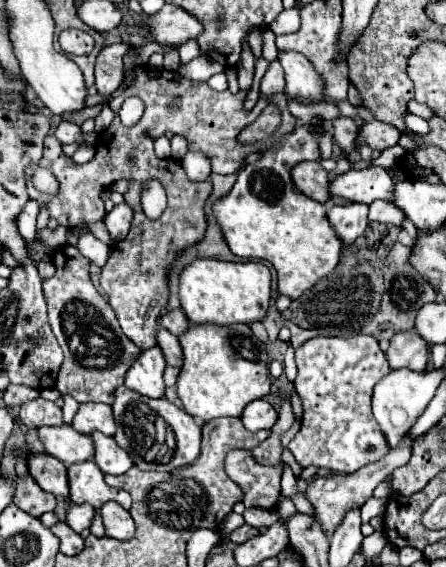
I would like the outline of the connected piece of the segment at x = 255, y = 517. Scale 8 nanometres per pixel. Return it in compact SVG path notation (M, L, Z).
M246 508L244 520L254 528L268 528L278 520L278 512L258 512L258 508Z

